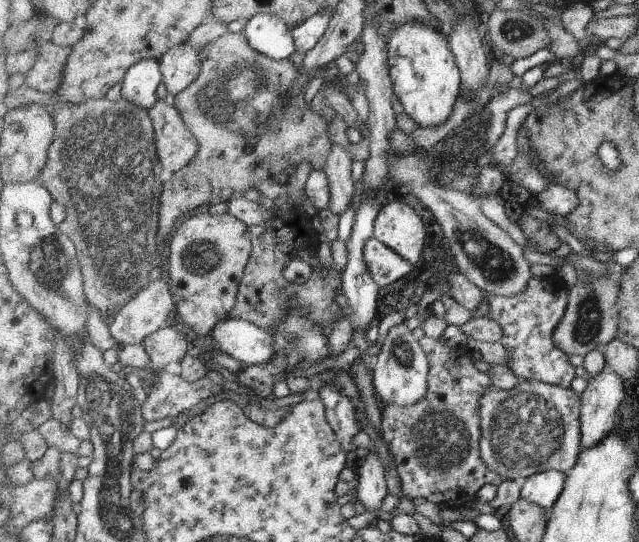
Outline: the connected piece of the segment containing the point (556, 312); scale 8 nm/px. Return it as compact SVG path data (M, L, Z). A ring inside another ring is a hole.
M532 277L527 288L520 295L511 298L485 294L489 300L489 315L492 321L495 321L502 330L500 343L505 347L510 355L510 361L507 366L513 371L513 374L524 380L541 381L546 385L561 386L562 389L571 388L571 381L577 377L576 367L571 365L569 355L556 347L553 342L553 333L557 325L561 322L568 303L568 287L559 277Z

